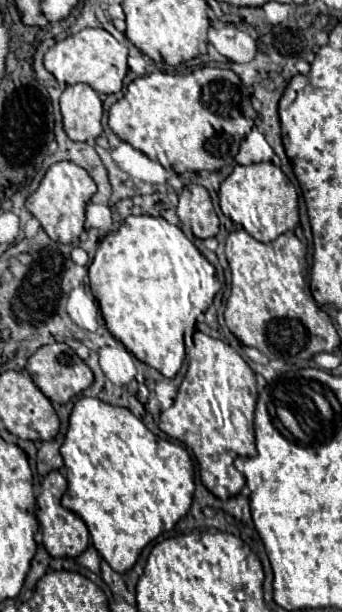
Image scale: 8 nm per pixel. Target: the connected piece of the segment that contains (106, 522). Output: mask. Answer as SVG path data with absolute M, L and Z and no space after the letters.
M79 398L69 416L61 456L67 468L67 492L63 494L61 504L87 524L93 546L115 572L131 570L141 550L159 534L171 530L191 508L195 486L187 450L181 444L155 436L127 408L111 406L97 398Z

